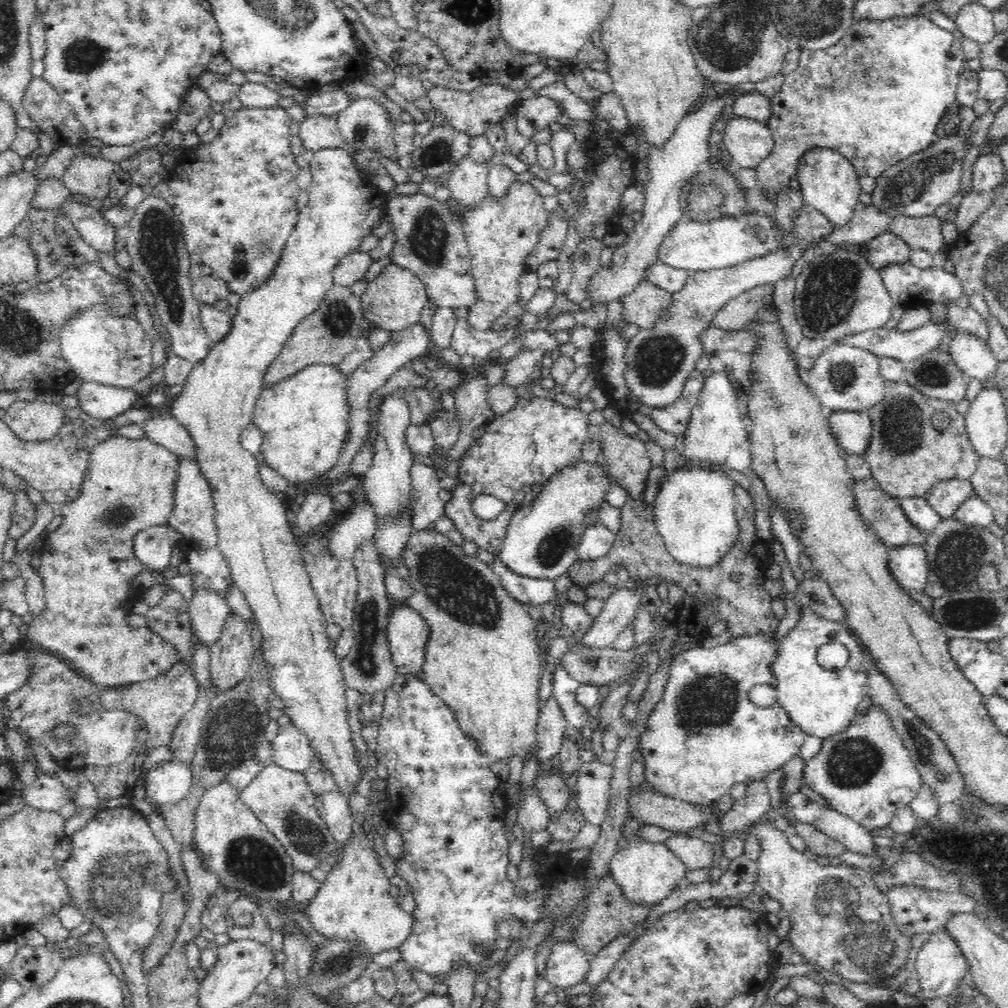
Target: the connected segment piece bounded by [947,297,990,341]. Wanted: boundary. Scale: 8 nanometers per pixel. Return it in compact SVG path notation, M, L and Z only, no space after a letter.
M960 297L956 301L952 301L947 314L950 315L952 323L958 325L960 330L977 334L981 339L988 341L990 338L990 328L980 311L971 307L964 297Z

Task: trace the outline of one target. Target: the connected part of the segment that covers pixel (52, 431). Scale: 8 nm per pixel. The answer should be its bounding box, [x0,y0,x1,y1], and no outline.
[3,401,65,442]

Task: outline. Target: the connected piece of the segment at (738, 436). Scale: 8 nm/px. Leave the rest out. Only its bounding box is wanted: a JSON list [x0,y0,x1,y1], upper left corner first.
[679,372,753,470]

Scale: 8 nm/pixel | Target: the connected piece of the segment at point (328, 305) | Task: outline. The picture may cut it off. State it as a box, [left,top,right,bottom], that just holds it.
[267,283,364,384]

